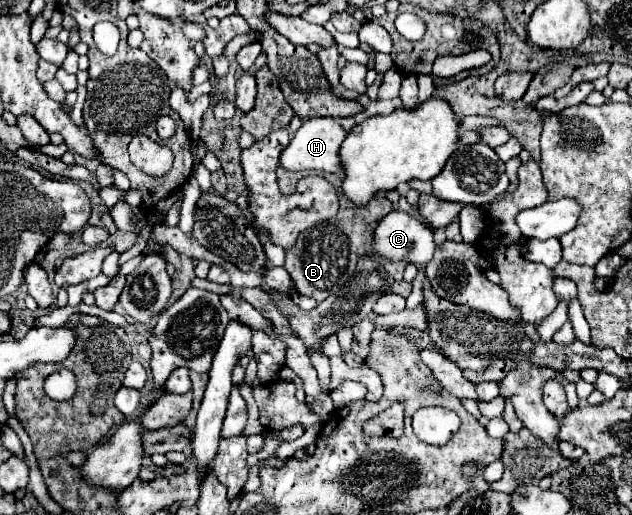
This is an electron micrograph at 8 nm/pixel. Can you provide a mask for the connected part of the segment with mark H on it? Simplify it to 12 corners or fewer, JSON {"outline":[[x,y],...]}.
{"outline":[[309,118],[283,150],[285,170],[339,172],[347,132]]}

